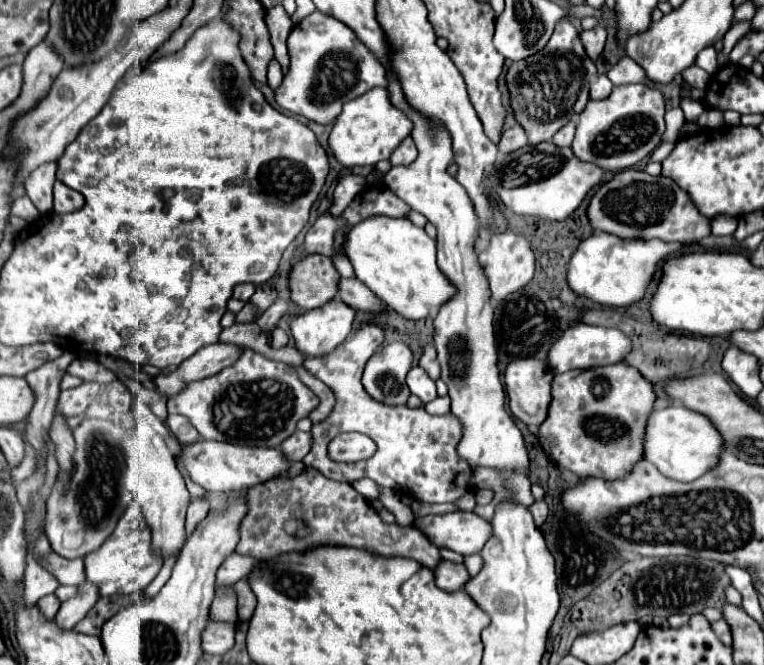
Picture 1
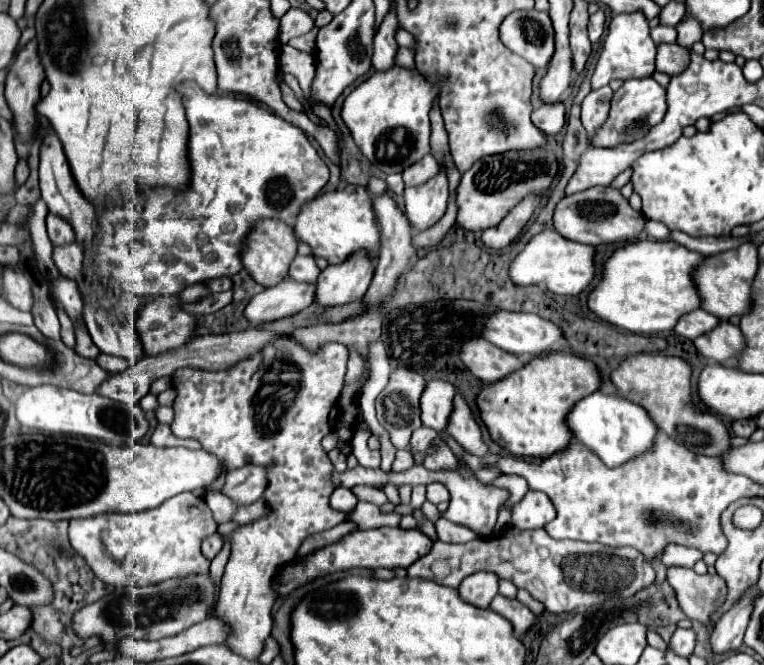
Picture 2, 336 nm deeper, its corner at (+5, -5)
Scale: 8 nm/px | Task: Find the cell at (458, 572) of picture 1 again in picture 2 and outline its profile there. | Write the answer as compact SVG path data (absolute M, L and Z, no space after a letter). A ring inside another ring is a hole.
M475 572L475 574L467 576L457 590L465 602L487 610L491 600L497 596L497 580L499 580L497 574Z

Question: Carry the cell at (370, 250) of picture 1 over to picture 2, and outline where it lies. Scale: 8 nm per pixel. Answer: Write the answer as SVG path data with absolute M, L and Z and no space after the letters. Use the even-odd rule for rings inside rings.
M347 184L335 192L327 192L307 202L297 216L295 234L301 242L307 242L313 248L315 256L325 258L329 264L341 264L359 250L367 252L369 258L375 260L381 248L381 230L375 220L373 196L367 186L355 184Z

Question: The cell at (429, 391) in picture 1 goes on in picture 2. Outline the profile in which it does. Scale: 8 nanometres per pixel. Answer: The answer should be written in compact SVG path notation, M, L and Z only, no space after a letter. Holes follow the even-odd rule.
M431 380L421 394L421 420L433 430L445 430L447 418L453 410L455 388L443 380Z

